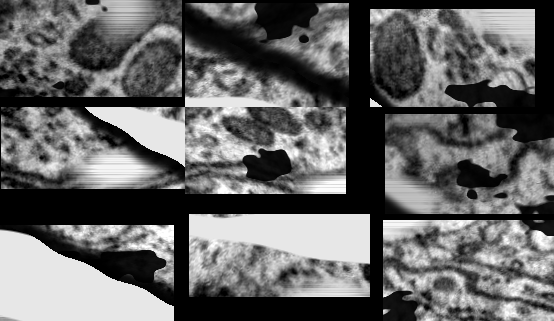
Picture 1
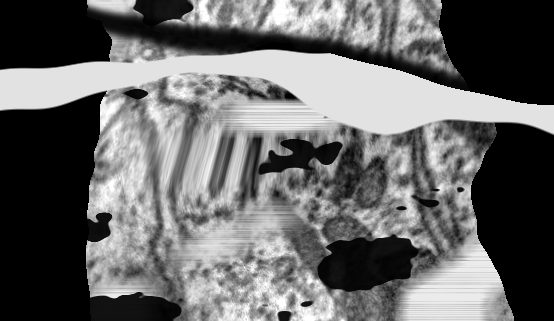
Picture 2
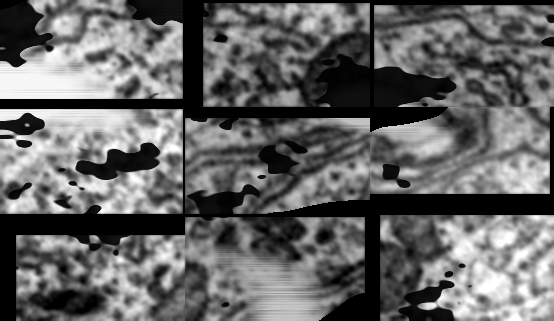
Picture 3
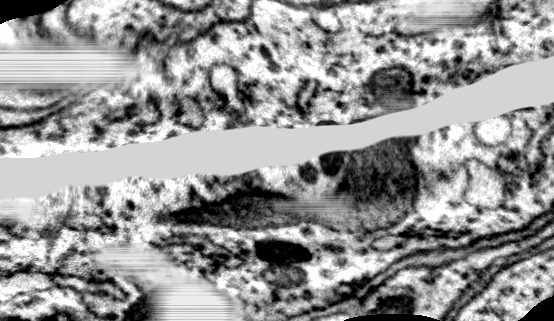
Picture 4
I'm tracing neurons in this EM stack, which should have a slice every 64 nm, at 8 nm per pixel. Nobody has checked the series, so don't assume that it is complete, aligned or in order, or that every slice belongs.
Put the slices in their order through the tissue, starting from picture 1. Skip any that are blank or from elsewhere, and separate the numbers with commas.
1, 2, 3, 4

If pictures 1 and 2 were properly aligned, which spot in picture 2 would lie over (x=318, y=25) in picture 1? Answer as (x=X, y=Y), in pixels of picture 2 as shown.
(x=189, y=306)

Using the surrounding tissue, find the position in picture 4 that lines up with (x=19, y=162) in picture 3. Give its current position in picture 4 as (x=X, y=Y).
(x=29, y=224)

